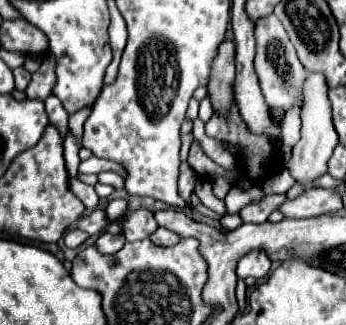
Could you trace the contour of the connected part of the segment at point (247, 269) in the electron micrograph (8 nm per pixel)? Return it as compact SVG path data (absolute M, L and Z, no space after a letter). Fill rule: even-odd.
M251 250L249 254L245 254L239 260L239 264L237 264L237 276L239 278L247 278L247 276L265 278L269 268L271 268L269 256L265 252L261 252L261 250Z

